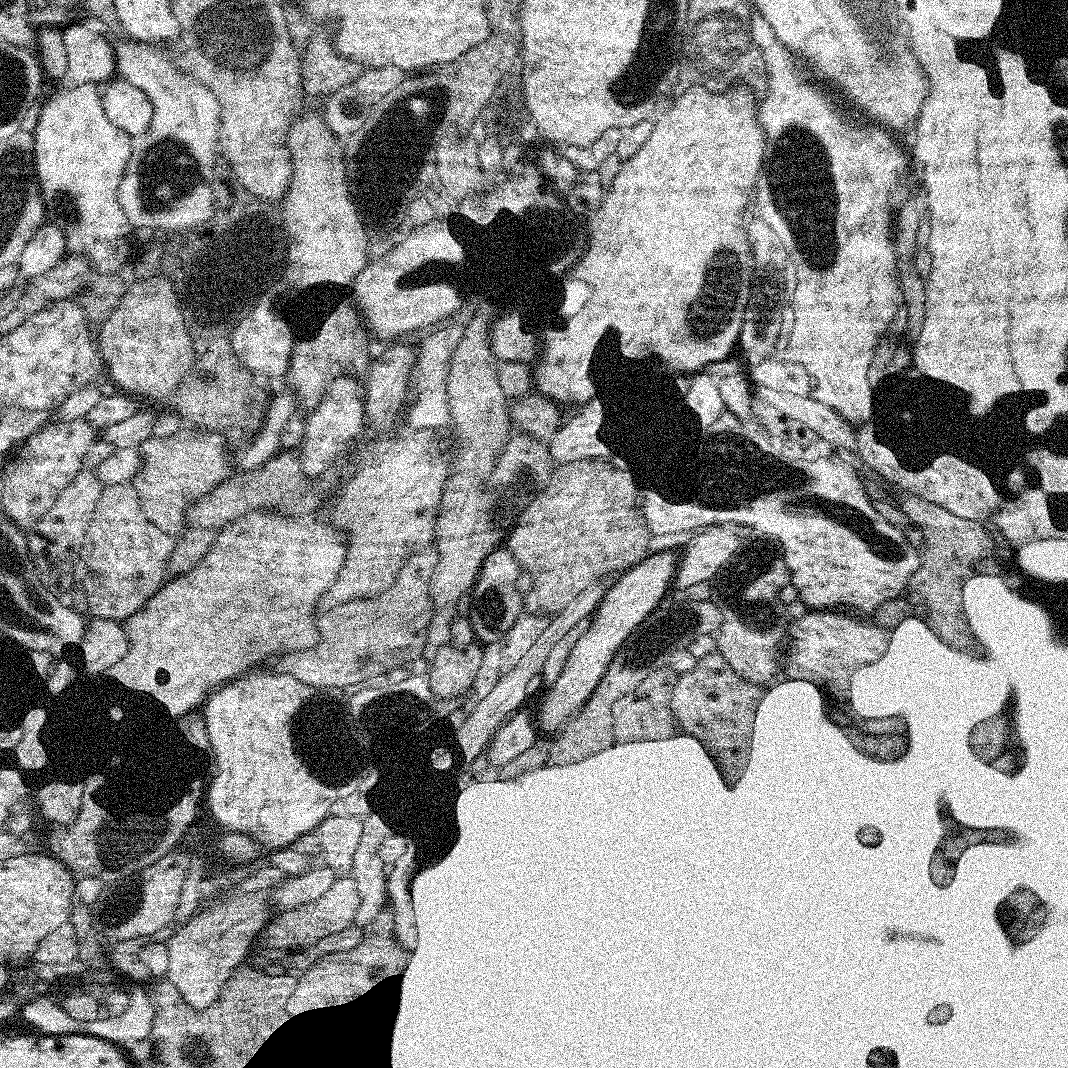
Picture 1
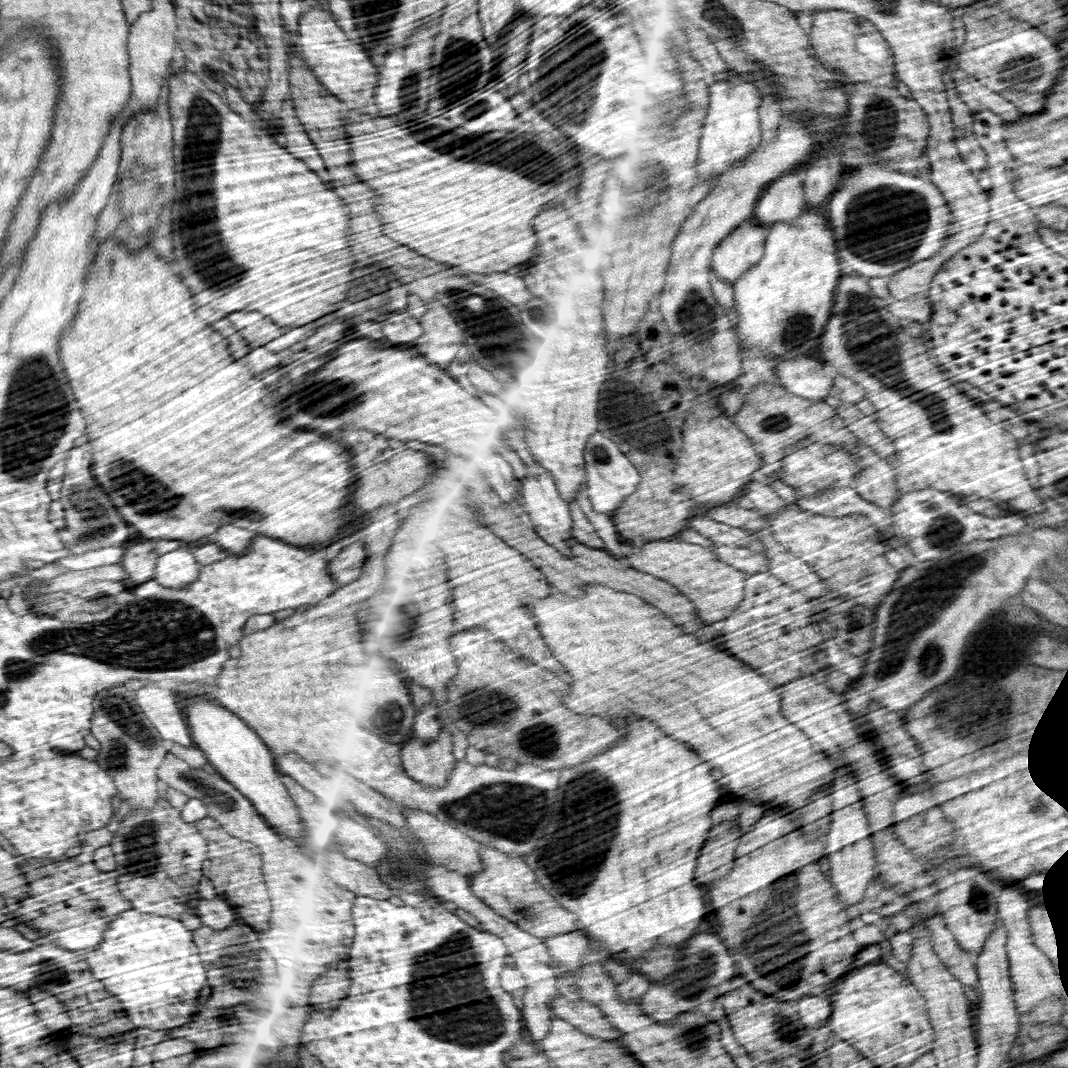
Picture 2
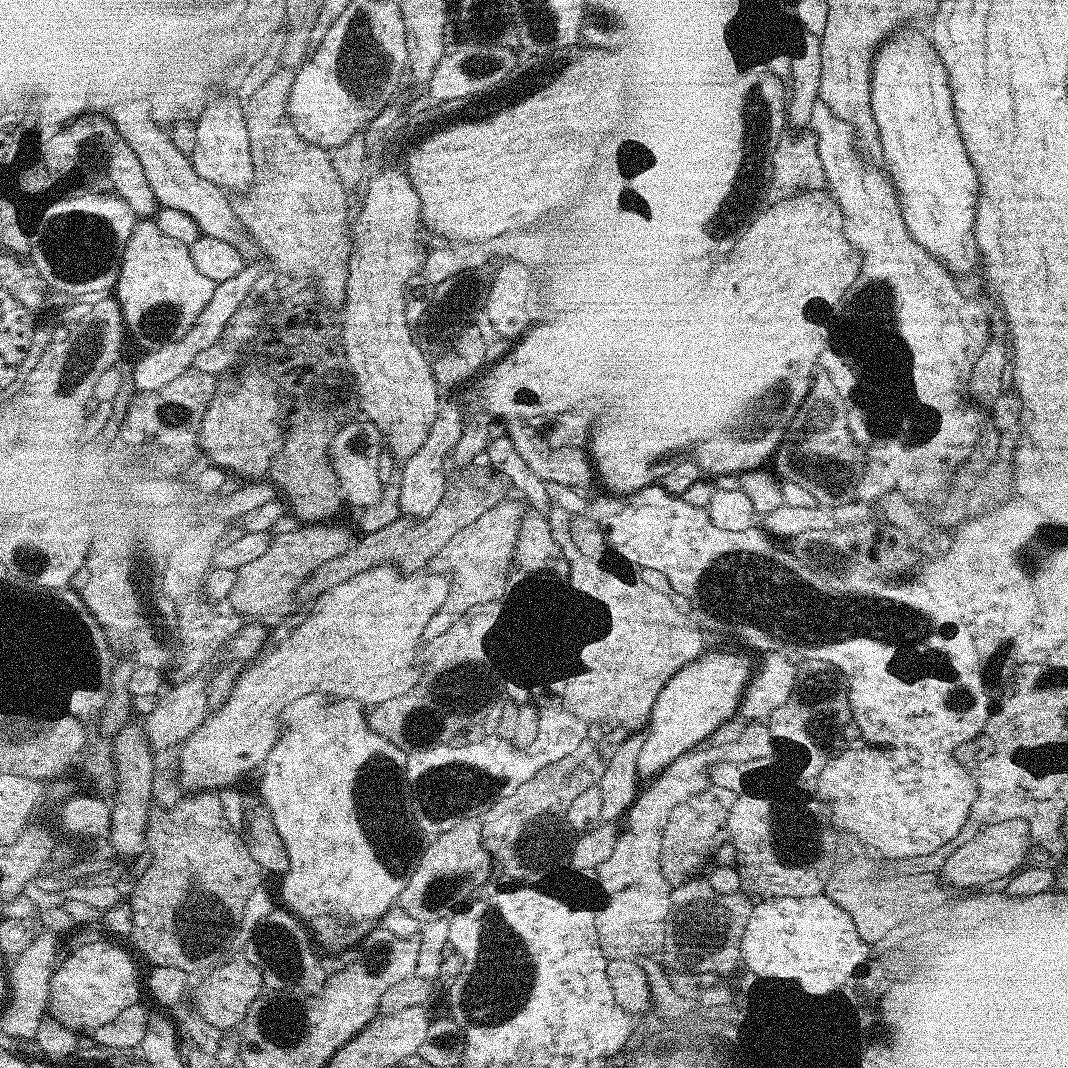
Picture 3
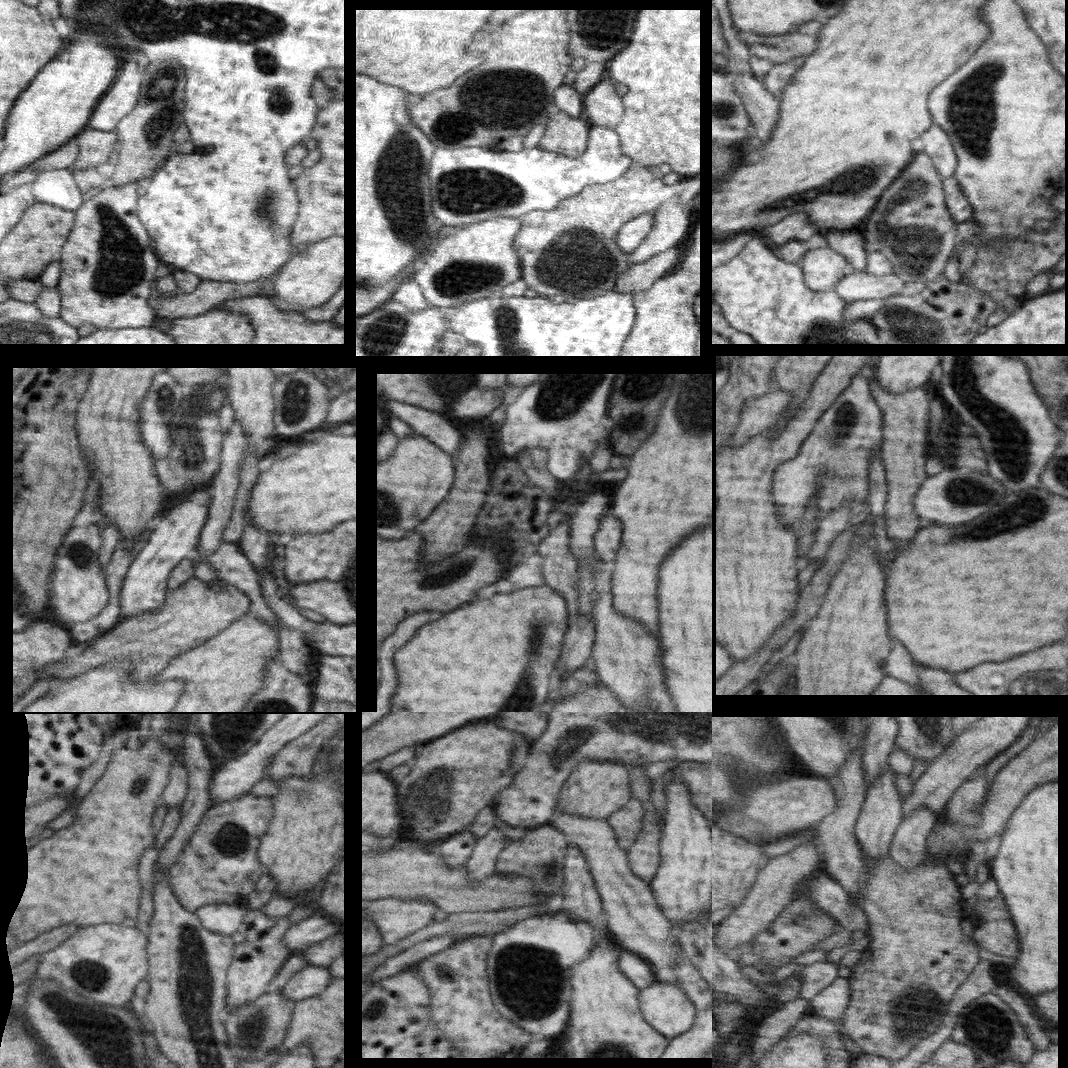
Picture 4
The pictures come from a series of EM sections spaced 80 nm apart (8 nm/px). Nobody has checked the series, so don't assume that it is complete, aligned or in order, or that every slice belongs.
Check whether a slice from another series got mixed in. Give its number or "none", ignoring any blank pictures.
none

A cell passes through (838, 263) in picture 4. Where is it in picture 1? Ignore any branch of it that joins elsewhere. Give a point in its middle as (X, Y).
(701, 405)

